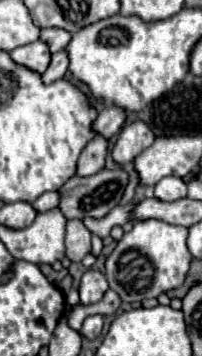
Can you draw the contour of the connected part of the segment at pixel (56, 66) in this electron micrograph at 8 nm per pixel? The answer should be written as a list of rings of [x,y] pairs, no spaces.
[[[62,49],[52,55],[50,67],[42,73],[42,81],[52,83],[56,79],[62,79],[66,73],[68,73],[68,53],[66,53],[66,49]]]

